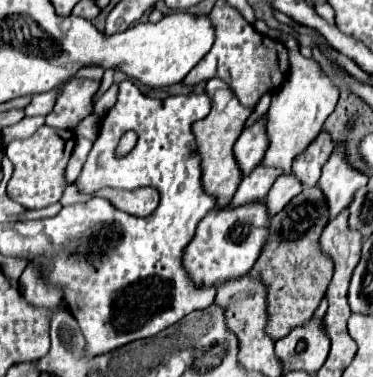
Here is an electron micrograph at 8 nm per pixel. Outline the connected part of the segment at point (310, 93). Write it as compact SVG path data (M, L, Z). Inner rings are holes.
M282 32L282 36L290 50L292 68L290 68L286 82L272 94L272 104L266 114L266 136L268 136L270 144L268 144L268 150L260 164L278 168L278 170L282 170L282 174L290 174L294 158L298 154L302 154L302 150L306 150L306 146L310 146L310 142L314 142L314 138L322 130L324 120L332 114L332 110L338 102L338 88L322 74L320 66L314 60L308 60L298 52L294 34Z

